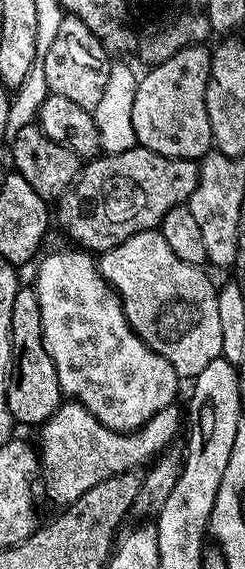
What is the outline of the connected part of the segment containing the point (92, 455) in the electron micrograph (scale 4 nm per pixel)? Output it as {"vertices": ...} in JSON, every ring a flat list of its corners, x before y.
{"vertices":[[74,400,64,401,57,408,57,412,53,412,53,416,49,416,49,420,43,423,38,431,40,434,39,442,37,441,37,453,41,482,43,478,43,490,47,493,48,500,55,505,55,508,62,508,77,501,85,492,89,492,89,488,93,488,93,484,101,484,101,480,109,480,109,476,124,474,126,470,138,471,140,468,146,467,152,459,162,454,174,443,171,441,178,434,180,437,185,426,185,414,180,407,179,410,177,407,178,405,172,404,161,408,161,412,157,412,157,416,153,416,141,428,124,432,105,428,105,424,101,424,97,420,97,416,93,416,93,412,89,412,89,408,85,408,81,403]]}

